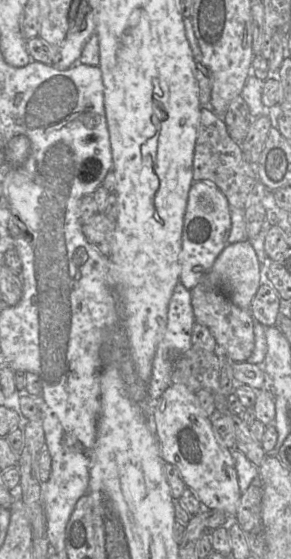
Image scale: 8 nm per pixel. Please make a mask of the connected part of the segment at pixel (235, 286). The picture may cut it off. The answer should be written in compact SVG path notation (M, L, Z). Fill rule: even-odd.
M250 242L228 243L204 281L216 285L236 306L250 309L261 285L260 263Z

